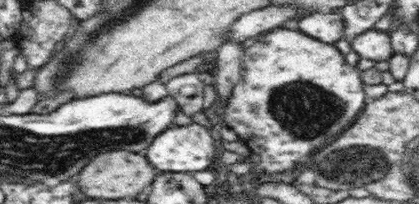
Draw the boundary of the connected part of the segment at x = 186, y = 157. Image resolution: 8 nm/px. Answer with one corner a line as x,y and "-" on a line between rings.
193,122
186,126
173,124
173,126
169,126
168,130
165,130
165,133
153,138
147,150
149,154
145,154
145,156
154,168
159,170
159,173
194,174
199,170
214,168
215,161
218,159
215,154
217,143
216,135
198,123

